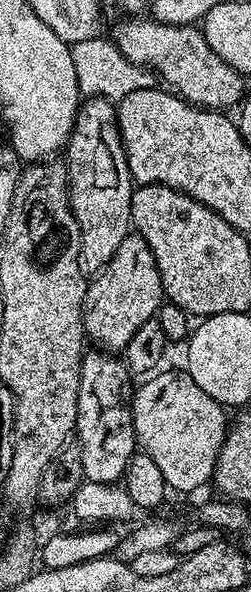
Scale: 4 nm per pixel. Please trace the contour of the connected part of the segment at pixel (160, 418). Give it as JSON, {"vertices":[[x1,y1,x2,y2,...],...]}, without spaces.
{"vertices":[[158,370,133,393,137,446,163,473,166,488,197,491,213,477,227,430,226,408,203,393,184,370]]}

